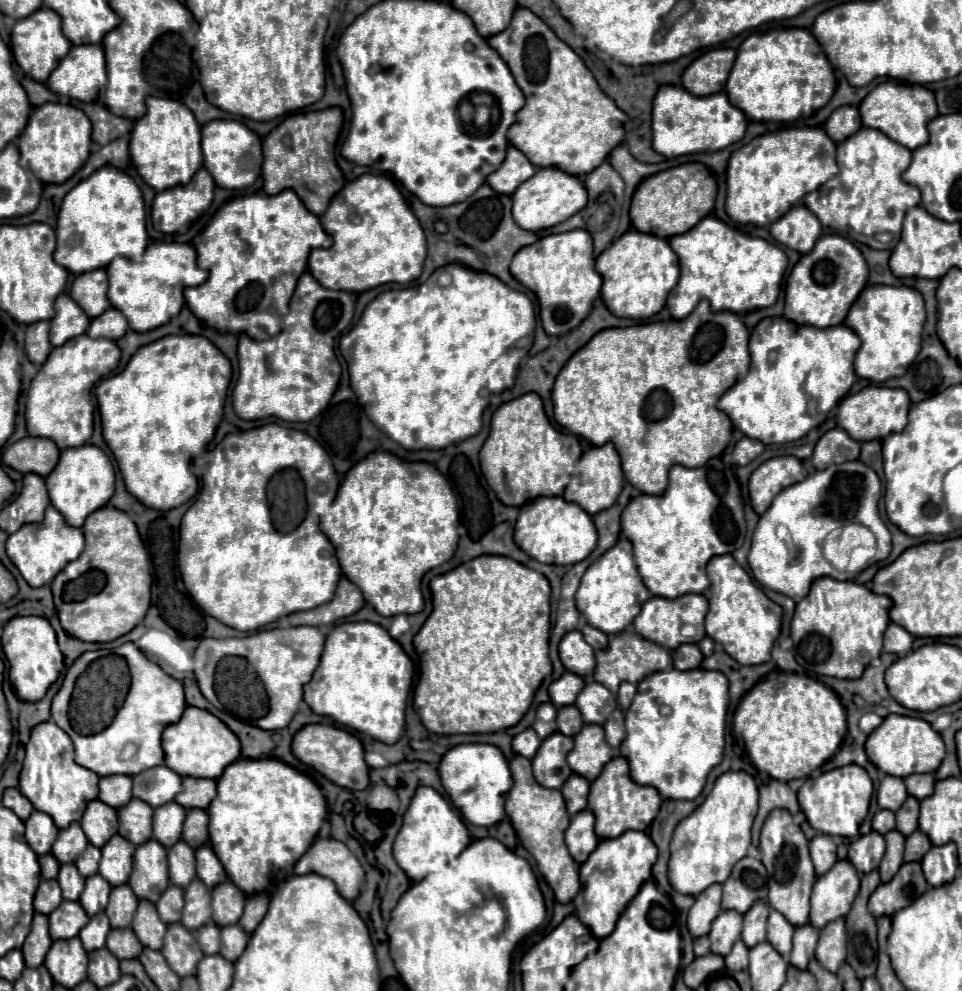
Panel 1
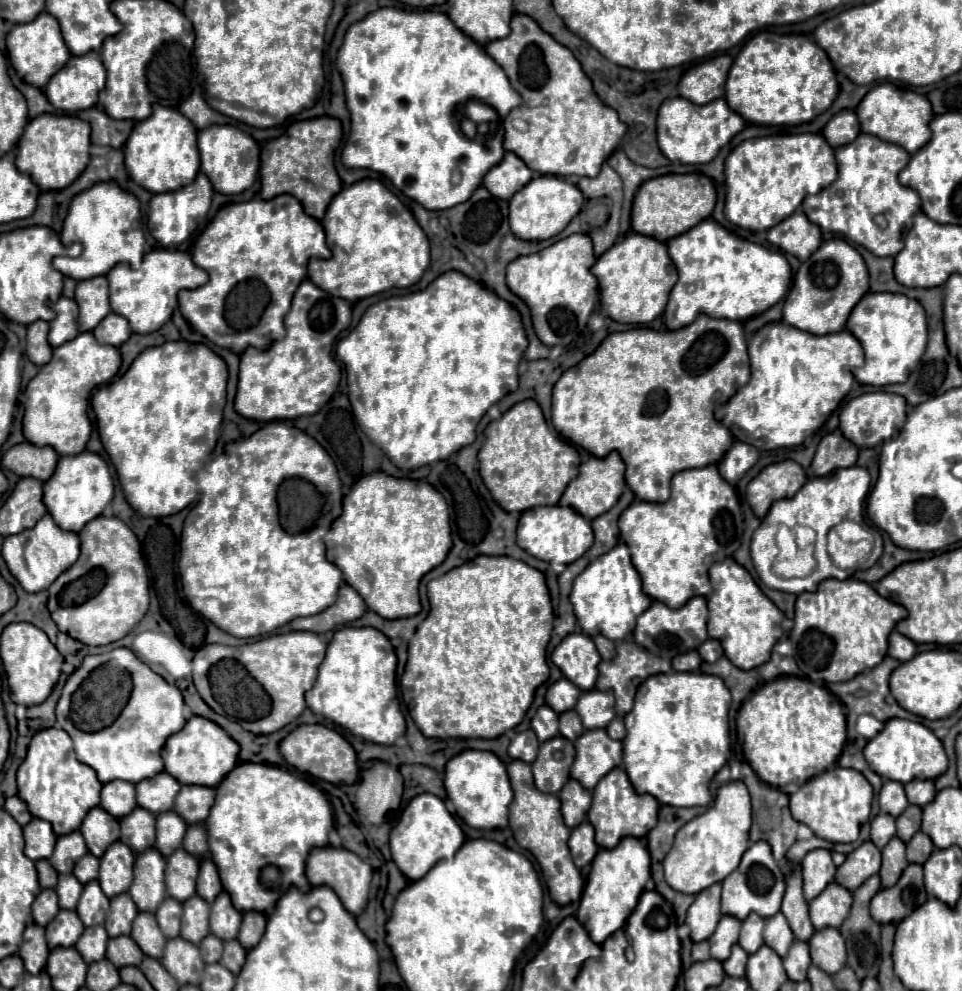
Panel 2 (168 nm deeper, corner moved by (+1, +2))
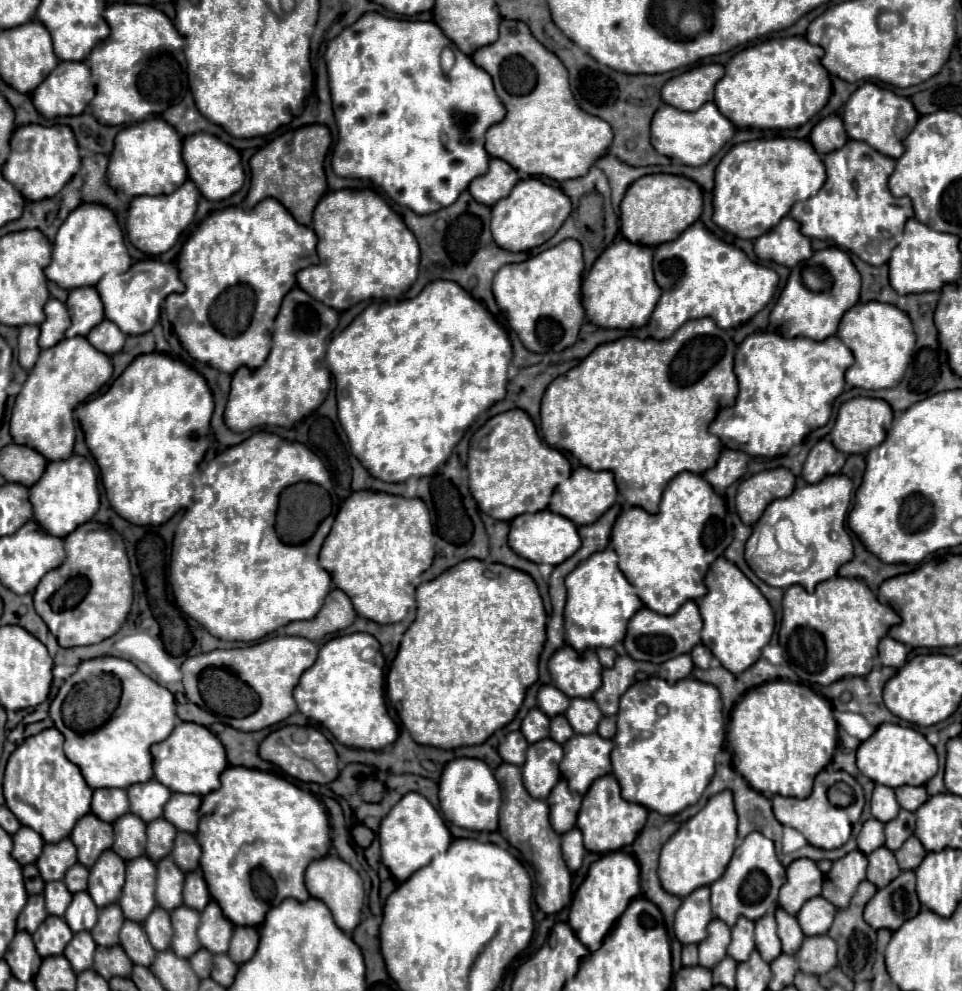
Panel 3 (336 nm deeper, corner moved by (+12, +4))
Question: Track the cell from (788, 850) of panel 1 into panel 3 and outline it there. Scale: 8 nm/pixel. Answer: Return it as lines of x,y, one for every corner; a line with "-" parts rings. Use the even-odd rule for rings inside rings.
778,908
776,910
776,922
778,922
778,936
782,940
782,952
794,956
798,952
798,948
802,946
802,940
804,940
804,934
802,934
798,920

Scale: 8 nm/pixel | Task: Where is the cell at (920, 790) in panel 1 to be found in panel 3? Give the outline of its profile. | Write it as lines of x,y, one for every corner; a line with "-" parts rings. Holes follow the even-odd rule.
900,786
896,788
896,800
904,810
916,812
928,800
928,792
924,786

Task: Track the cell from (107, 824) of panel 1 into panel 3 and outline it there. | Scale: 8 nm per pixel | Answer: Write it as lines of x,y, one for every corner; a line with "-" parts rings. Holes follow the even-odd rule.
94,814
82,816
76,822
70,838
78,848
78,862
86,868
90,868
98,860
98,856
104,850
110,850
114,844
112,824
98,820
98,816

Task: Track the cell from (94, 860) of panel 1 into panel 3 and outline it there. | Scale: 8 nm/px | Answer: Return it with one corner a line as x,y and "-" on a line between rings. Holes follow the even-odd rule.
74,864
74,868
70,868
70,872
66,872
64,876
64,884
70,888
70,892
84,892
88,886
88,868
84,868
82,864

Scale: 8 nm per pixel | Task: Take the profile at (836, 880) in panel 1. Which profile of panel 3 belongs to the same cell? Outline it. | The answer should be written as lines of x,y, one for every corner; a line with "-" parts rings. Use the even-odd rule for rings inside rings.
822,896
810,898
802,910
798,912
798,924
806,936
820,936
826,934
832,920
834,920
836,908

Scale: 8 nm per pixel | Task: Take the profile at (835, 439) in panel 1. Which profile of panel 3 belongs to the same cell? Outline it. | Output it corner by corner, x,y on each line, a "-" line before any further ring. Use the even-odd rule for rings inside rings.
824,438
810,450
810,454
804,462
802,478
808,484
816,484
818,480
822,480
830,474
838,474
842,470
844,462
846,462
846,454
838,452
834,448
834,444
828,438

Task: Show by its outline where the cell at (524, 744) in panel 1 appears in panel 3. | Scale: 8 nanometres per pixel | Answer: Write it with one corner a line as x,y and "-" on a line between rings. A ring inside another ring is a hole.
510,732
504,740
504,744
498,746
498,752
504,762
522,766
526,762
526,748
528,748
526,738
520,732

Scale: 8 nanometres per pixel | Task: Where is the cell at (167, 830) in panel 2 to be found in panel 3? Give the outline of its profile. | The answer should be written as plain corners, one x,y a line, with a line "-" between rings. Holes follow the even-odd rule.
158,818
148,824
146,832
148,832
146,856
150,856
150,860
154,860
154,864
156,864
158,860
162,860
170,854
174,838
176,838
176,828
168,820

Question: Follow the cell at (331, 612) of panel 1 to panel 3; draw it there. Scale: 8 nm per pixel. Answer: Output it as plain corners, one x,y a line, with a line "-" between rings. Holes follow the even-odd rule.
332,590
326,596
326,602
316,618
304,622
292,622
284,626
280,632
286,636
302,636
308,640
320,640
326,634
334,634
338,630
348,628
356,618
356,612
350,604
350,598
342,590

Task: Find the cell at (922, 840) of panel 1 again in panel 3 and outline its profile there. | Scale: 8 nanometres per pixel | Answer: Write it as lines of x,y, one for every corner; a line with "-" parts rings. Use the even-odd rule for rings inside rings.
910,836
910,840
906,840
906,844
902,844
902,848
896,852
900,870
916,870
918,864
924,860
924,856
926,856
926,850
922,848
916,836

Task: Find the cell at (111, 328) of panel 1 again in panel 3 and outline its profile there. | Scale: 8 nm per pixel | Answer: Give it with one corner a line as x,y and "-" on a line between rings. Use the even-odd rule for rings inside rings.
102,320
98,326
94,326
86,338
90,340
90,344
94,344
94,348
98,348
100,352
106,352
108,356
118,354
126,340
120,328
110,320

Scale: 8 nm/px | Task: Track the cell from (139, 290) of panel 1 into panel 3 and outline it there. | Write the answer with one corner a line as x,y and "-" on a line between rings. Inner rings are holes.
140,260
132,264
132,268
124,274
106,274
98,284
98,294
104,304
106,318
118,328
122,328
124,334
138,336
144,332
150,332
154,324
160,318
160,306
172,292
182,292
184,284
180,282
178,268
174,264
166,264
160,260

